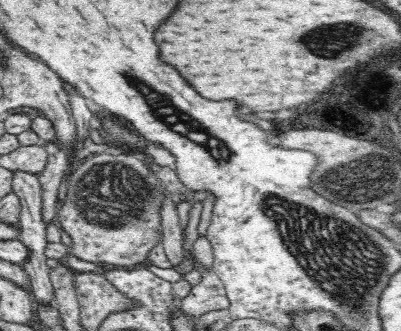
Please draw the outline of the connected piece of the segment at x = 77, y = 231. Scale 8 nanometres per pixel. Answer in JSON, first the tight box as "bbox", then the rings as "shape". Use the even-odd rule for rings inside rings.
{"bbox":[56,153,210,268],"shape":[[[101,153],[91,155],[83,159],[68,177],[68,193],[58,210],[56,219],[60,226],[73,242],[71,254],[85,260],[85,262],[101,262],[111,266],[124,266],[125,268],[136,267],[141,262],[148,262],[149,251],[162,240],[159,224],[159,206],[163,202],[163,190],[168,190],[173,202],[189,200],[193,203],[197,200],[204,201],[210,196],[206,190],[191,190],[187,188],[178,177],[176,170],[169,166],[153,164],[145,166],[138,155],[119,153],[111,155]]]}

